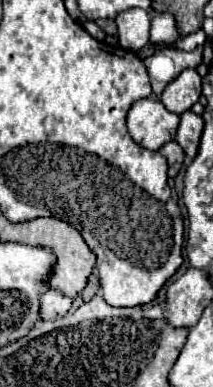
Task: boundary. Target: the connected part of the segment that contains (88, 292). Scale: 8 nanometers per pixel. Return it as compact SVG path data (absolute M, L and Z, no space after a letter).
M93 272L93 274L91 274L91 278L89 278L89 284L87 284L87 286L85 286L85 290L81 292L83 302L89 302L97 292L99 292L99 278L97 278L97 272Z

